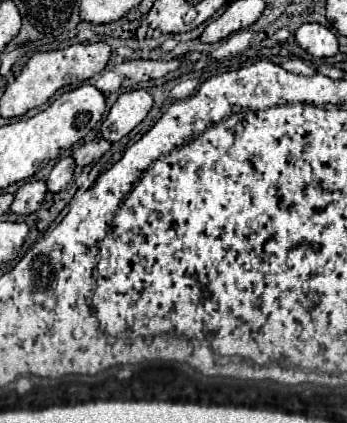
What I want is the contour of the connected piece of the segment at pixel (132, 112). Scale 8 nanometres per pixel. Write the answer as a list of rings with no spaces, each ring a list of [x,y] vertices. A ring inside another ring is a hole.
[[[131,90],[121,94],[101,124],[101,136],[109,142],[121,140],[149,114],[151,108],[153,98],[147,90]]]

